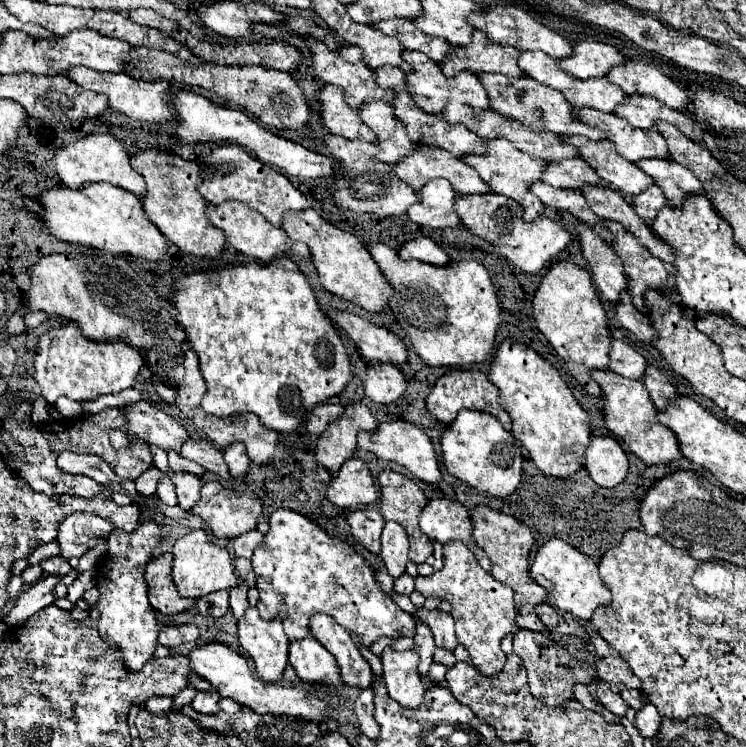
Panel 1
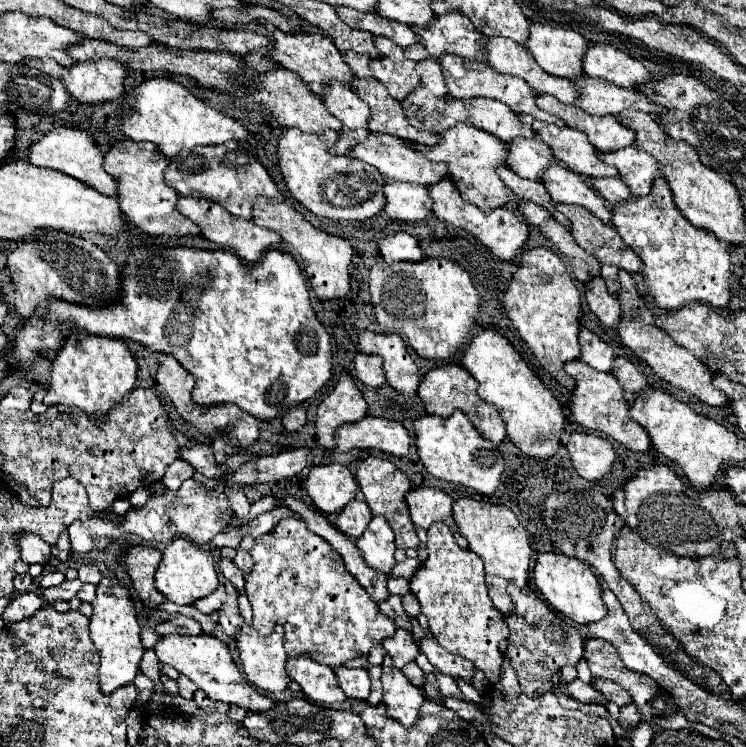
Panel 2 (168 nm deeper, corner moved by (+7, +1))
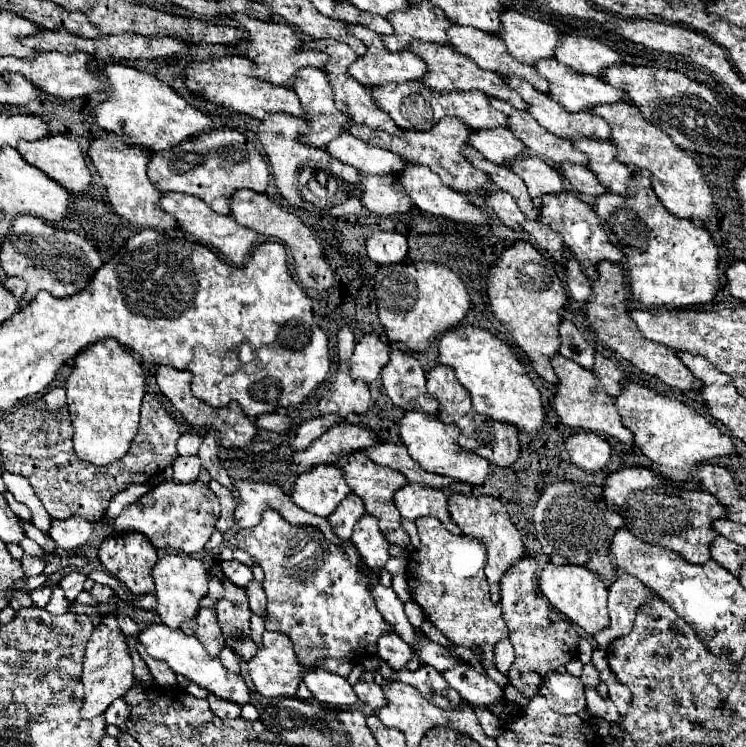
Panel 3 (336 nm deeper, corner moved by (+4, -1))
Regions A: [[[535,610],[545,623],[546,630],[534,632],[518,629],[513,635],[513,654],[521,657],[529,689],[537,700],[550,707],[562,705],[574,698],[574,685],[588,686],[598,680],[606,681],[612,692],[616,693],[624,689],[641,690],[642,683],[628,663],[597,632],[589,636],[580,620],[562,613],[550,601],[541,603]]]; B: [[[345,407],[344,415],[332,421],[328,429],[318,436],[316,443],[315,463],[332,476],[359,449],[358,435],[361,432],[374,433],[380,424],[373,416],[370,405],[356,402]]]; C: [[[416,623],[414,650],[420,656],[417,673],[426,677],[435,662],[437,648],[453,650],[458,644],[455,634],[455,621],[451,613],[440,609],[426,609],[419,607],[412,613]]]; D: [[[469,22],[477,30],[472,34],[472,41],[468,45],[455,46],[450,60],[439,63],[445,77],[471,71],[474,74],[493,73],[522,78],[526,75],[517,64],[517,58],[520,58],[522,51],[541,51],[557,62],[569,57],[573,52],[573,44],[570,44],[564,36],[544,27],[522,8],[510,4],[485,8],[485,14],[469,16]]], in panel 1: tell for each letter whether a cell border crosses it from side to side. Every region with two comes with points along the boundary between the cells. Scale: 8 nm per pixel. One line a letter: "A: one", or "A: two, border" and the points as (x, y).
A: two, border (590, 636), (590, 642), (594, 647), (595, 666), (599, 679)
B: one
C: two, border (417, 620), (422, 621), (431, 631), (437, 647)
D: two, border (477, 30), (482, 29), (495, 42), (514, 46), (520, 52)

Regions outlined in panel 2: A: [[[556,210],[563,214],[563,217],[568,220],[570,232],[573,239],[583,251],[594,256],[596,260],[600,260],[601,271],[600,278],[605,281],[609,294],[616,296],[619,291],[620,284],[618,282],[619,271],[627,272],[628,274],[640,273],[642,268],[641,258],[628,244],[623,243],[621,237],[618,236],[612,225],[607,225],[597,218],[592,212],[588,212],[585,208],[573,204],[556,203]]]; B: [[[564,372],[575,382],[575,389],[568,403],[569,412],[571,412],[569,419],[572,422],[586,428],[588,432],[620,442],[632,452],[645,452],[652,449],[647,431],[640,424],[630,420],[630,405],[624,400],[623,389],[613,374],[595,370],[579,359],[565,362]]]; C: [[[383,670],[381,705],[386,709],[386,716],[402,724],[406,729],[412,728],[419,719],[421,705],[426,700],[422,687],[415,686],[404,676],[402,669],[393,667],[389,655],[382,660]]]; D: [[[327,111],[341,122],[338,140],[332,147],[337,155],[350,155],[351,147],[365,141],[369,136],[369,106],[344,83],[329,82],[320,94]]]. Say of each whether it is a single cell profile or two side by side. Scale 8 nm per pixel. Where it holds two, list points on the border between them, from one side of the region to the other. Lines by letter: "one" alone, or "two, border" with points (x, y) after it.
A: one
B: one
C: one
D: one

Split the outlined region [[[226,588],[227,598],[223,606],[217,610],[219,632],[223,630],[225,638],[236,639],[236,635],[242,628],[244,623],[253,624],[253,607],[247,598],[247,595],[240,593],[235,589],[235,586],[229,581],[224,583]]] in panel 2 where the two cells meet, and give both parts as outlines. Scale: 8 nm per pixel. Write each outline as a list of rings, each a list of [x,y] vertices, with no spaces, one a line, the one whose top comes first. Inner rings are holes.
[[[229,581],[224,583],[224,587],[226,588],[227,598],[223,603],[223,606],[217,610],[218,623],[217,628],[219,632],[223,630],[225,634],[225,638],[236,639],[236,635],[244,625],[244,618],[240,616],[237,598],[240,595],[235,589],[235,586],[231,584]]]
[[[240,593],[237,599],[240,616],[244,618],[244,623],[251,626],[253,624],[253,607],[250,604],[251,602],[249,602],[247,595],[244,593]]]

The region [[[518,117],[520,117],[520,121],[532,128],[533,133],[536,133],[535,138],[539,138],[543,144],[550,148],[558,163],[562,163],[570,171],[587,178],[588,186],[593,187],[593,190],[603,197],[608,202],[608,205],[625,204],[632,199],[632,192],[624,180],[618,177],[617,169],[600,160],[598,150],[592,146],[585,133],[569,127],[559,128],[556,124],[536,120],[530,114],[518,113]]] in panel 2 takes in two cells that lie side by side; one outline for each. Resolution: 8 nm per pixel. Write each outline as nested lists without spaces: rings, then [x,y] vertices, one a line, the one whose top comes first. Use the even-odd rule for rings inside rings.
[[[518,113],[520,121],[529,125],[535,138],[539,138],[553,152],[558,163],[562,163],[572,172],[588,177],[618,177],[618,172],[613,166],[605,164],[598,156],[585,133],[573,128],[559,128],[556,124],[536,120],[530,114]]]
[[[588,177],[587,183],[610,206],[625,204],[632,199],[632,192],[629,190],[628,185],[619,177]]]

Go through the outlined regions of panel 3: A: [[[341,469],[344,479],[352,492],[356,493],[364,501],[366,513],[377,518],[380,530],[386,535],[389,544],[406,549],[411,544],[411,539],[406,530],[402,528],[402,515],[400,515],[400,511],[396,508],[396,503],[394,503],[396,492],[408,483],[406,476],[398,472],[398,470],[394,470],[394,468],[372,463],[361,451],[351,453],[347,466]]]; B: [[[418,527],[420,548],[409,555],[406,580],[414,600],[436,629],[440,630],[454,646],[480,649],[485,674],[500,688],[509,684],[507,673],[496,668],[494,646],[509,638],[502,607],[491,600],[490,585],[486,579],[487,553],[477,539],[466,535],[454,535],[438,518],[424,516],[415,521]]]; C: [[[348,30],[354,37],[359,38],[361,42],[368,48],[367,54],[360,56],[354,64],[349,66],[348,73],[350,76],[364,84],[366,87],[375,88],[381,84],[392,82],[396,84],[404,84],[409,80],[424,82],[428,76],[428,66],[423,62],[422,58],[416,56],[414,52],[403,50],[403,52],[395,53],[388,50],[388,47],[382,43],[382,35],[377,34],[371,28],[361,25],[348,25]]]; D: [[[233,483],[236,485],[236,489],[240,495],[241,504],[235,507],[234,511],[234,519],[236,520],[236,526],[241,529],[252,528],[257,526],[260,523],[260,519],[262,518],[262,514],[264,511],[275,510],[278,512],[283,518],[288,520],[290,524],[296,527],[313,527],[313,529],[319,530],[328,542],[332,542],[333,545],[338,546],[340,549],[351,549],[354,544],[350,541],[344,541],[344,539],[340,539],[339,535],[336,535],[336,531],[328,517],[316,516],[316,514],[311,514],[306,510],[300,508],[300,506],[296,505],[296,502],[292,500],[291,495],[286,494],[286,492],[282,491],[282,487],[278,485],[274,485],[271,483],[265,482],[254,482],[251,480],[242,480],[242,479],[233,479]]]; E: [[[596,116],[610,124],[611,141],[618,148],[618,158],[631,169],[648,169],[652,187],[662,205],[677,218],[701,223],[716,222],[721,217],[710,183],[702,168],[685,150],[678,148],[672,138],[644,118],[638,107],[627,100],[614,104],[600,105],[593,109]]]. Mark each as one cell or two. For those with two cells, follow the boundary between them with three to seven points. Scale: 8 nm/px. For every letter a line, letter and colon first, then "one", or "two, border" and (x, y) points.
A: one
B: one
C: one
D: one
E: one

